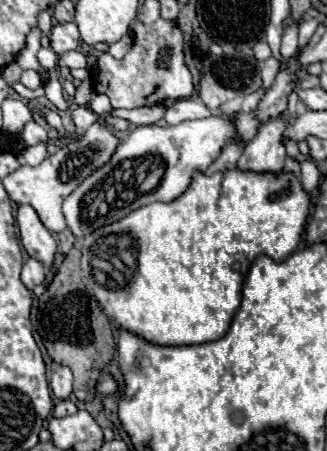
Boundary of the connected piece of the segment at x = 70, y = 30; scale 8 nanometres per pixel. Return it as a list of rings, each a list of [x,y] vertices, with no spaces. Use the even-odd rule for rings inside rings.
[[[58,23],[52,27],[50,33],[50,47],[60,55],[64,51],[72,51],[78,47],[80,33],[76,23]]]

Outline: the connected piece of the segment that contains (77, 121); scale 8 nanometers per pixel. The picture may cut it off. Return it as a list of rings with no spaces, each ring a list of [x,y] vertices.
[[[80,105],[80,107],[74,107],[72,109],[72,121],[76,125],[76,135],[84,133],[86,127],[92,125],[96,119],[98,119],[98,113],[94,113],[90,109],[90,105]]]

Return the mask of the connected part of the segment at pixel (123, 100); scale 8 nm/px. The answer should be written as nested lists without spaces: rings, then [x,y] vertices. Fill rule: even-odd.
[[[144,1],[132,27],[134,27],[134,45],[128,57],[124,57],[124,61],[116,61],[114,57],[108,57],[108,53],[100,55],[98,71],[94,77],[96,91],[98,85],[102,85],[104,93],[110,97],[112,107],[126,107],[126,109],[162,103],[164,99],[190,97],[194,93],[194,83],[182,55],[184,49],[182,31],[174,21],[164,21],[160,17],[160,3]],[[156,91],[160,97],[150,97]]]

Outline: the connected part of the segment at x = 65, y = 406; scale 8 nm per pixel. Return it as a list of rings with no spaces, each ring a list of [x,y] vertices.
[[[64,399],[64,401],[58,401],[54,405],[54,417],[66,417],[66,415],[72,415],[76,413],[76,405],[70,401],[70,399]]]

